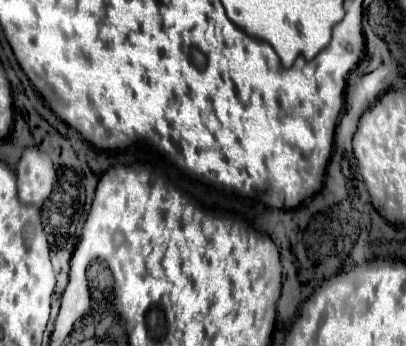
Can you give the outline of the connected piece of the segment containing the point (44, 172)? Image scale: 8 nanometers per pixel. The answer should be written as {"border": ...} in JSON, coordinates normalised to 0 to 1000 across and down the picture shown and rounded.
{"border":[[[86,422],[62,428],[42,474],[47,584],[101,595],[131,555],[135,526],[140,526],[140,503],[131,491],[131,468],[121,445]]]}

